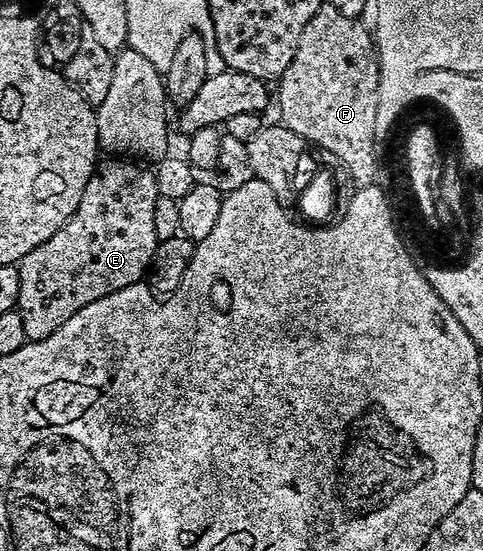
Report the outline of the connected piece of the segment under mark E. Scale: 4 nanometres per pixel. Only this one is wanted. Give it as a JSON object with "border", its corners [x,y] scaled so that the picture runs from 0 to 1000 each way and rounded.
{"border":[[[265,287],[215,289],[190,310],[186,330],[178,330],[178,345],[170,345],[170,367],[161,367],[157,387],[101,436],[87,439],[87,446],[70,446],[62,461],[37,474],[41,525],[33,559],[60,619],[112,606],[112,599],[145,584],[170,555],[203,548],[203,541],[219,541],[219,534],[236,534],[271,515],[292,514],[315,483],[327,441],[319,425],[319,367],[331,358],[317,307]]]}

